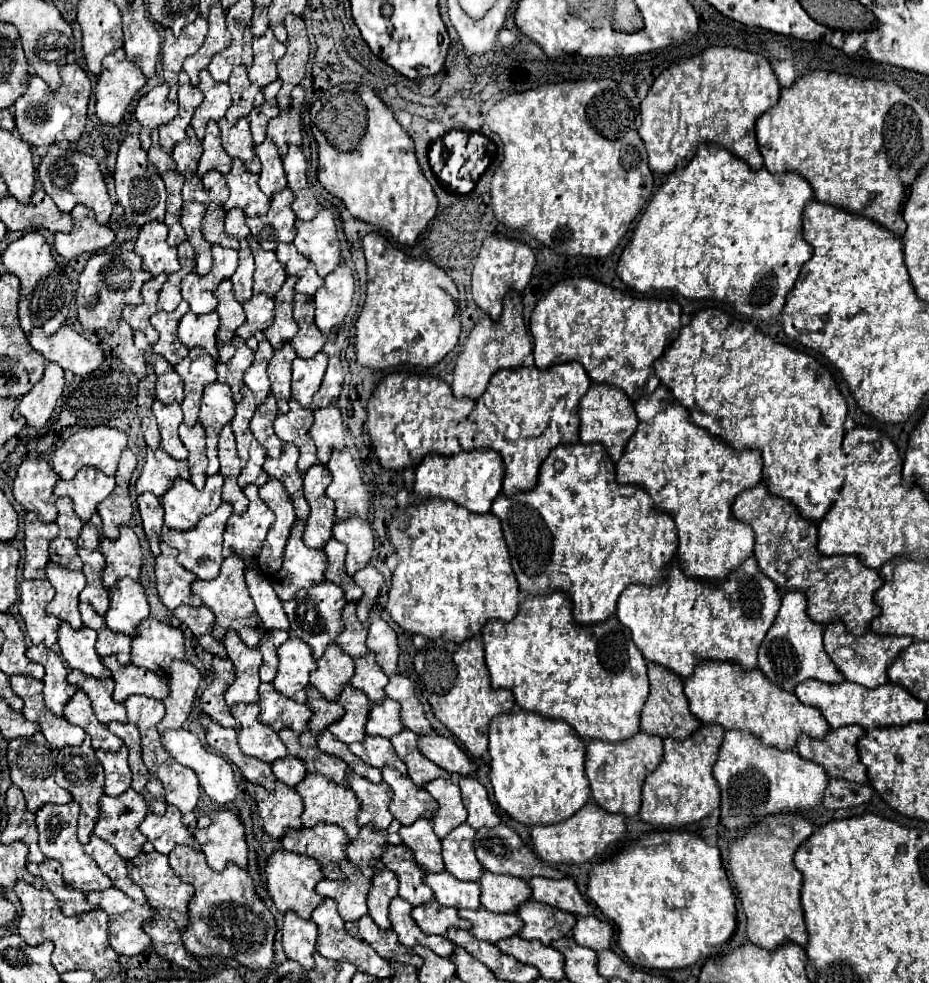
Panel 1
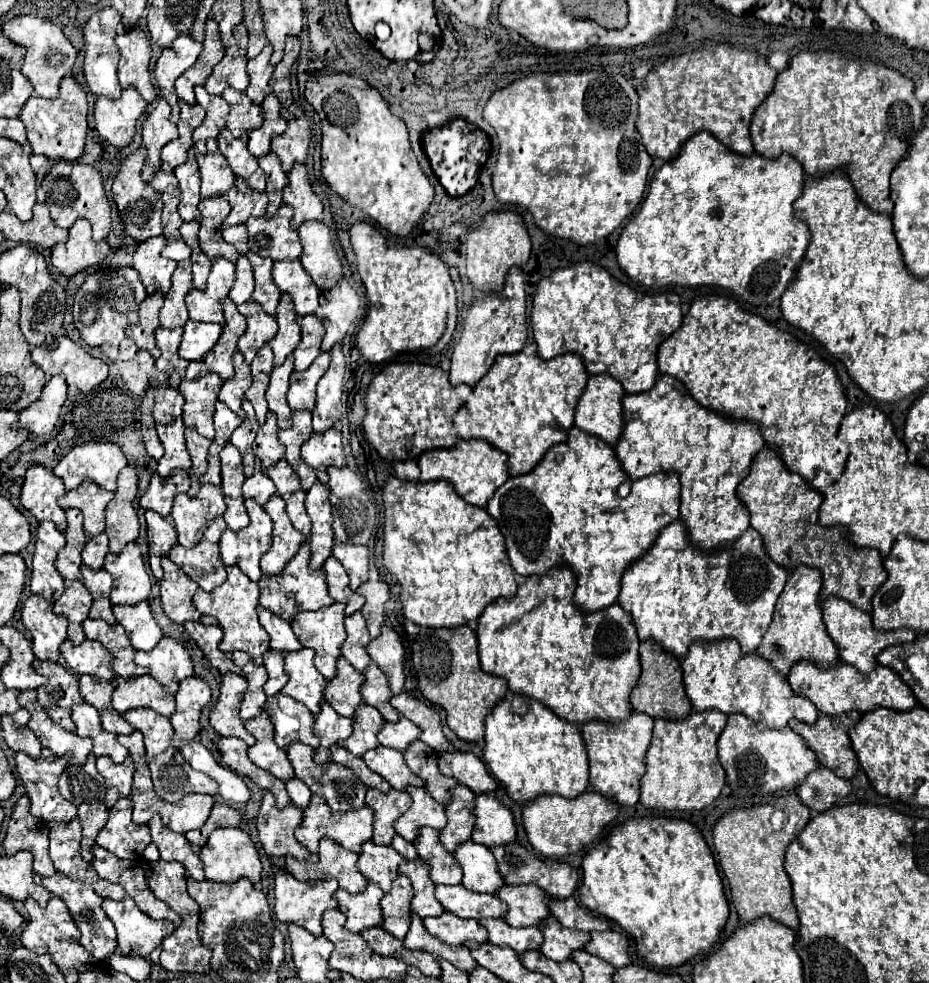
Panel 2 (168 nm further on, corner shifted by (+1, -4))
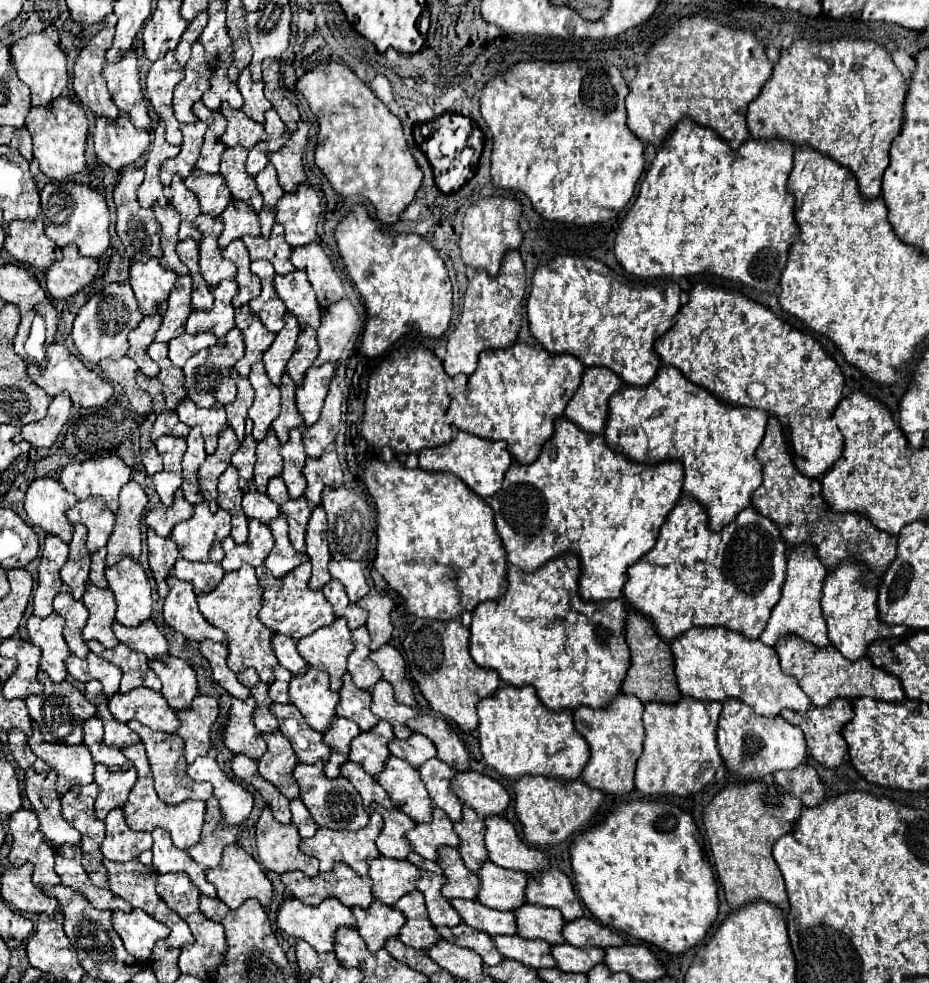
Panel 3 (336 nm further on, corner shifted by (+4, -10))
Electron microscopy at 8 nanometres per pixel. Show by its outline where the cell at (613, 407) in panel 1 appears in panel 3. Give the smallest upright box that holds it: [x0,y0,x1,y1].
[566,367,620,435]

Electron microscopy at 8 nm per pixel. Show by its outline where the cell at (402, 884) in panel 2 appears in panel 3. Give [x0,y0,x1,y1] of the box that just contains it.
[394,891,440,949]

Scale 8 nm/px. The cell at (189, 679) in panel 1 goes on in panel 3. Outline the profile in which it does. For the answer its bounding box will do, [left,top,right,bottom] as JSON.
[176,695,218,763]

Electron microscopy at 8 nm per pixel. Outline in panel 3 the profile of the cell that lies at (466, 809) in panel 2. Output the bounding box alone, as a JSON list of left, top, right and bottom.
[454,805,488,871]

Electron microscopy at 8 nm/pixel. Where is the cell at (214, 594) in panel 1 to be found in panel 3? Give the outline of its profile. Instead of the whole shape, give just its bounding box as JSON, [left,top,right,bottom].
[198,565,278,673]

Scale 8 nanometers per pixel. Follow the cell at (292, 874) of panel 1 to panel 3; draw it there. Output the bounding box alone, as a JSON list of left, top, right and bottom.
[276,897,354,953]

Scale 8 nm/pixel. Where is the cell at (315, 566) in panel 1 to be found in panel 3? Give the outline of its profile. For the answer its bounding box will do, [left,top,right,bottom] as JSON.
[258,563,336,641]

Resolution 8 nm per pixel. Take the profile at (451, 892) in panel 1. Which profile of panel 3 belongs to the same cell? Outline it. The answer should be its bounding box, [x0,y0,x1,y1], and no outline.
[450,899,516,935]

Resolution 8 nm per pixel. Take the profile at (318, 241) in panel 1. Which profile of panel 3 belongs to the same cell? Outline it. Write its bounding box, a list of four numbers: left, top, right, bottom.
[290,241,344,307]

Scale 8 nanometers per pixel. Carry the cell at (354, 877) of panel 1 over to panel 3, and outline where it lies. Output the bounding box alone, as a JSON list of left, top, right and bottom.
[352,899,404,951]

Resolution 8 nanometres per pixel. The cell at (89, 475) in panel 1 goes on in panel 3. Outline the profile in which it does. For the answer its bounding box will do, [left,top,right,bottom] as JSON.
[66,497,114,553]

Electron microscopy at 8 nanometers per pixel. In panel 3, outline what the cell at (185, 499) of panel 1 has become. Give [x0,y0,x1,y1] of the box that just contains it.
[172,501,230,561]

